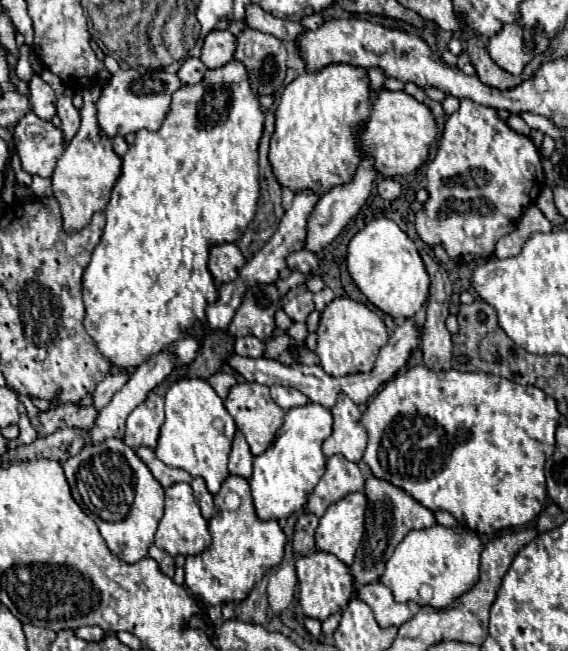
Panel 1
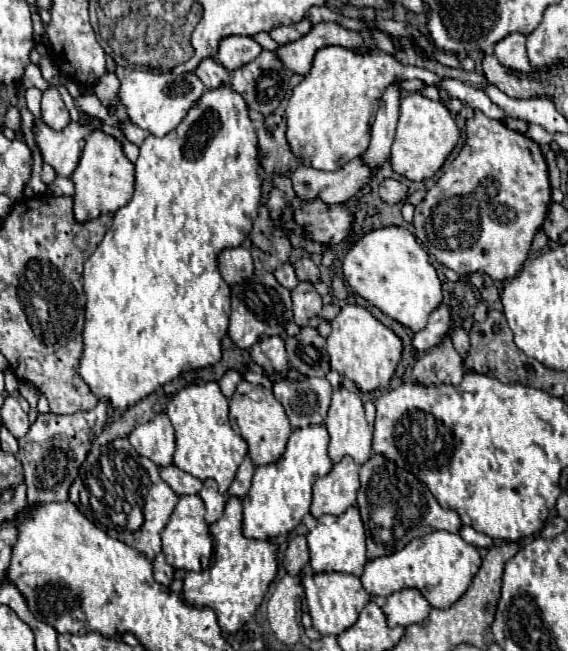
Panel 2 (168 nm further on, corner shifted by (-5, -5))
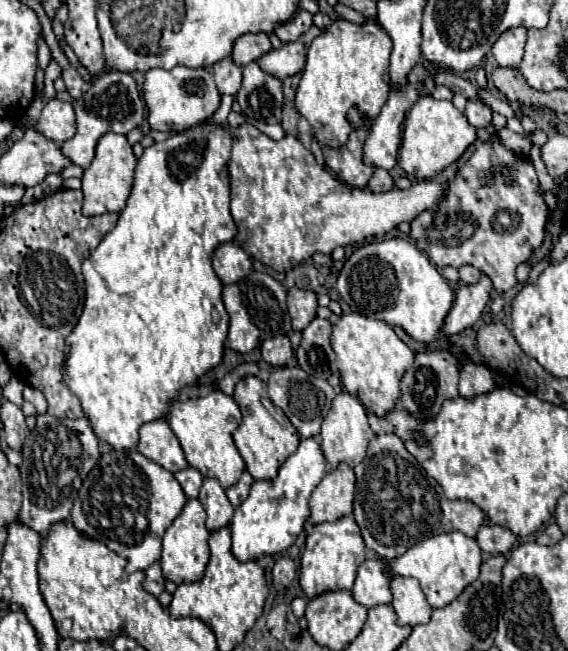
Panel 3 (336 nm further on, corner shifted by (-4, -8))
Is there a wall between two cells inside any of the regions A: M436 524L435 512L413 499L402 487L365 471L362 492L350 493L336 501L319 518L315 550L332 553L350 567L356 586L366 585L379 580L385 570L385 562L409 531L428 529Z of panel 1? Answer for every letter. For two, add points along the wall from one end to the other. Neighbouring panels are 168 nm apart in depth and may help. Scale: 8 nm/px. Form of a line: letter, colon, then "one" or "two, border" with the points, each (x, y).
A: two, border (362, 492), (366, 498), (363, 521), (364, 531), (350, 568)

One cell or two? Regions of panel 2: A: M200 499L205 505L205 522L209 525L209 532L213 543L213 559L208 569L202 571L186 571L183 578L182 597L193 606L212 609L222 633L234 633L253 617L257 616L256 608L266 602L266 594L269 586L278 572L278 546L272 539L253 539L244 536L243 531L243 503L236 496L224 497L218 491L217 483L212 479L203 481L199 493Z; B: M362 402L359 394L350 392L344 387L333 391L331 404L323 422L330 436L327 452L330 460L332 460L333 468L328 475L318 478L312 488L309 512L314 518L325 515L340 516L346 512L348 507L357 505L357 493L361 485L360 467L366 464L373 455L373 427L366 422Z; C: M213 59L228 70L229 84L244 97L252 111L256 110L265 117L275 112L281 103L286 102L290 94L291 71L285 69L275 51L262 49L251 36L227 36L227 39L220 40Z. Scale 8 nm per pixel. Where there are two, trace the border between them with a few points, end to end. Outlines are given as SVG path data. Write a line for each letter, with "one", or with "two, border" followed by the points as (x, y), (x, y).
A: two, border (227, 497), (223, 514), (208, 524)
B: two, border (333, 463), (337, 462), (344, 455), (349, 455), (359, 467)
C: two, border (263, 49), (254, 59), (237, 67), (230, 74)

